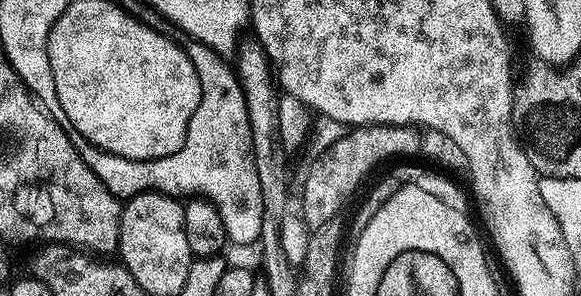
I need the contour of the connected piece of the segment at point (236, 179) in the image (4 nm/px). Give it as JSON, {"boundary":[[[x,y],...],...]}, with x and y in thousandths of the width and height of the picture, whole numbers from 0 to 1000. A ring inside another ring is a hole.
{"boundary":[[[325,132],[322,145],[315,152],[317,179],[327,209],[334,209],[334,236],[348,291],[348,331],[341,372],[334,372],[334,399],[327,399],[320,466],[299,520],[270,541],[225,541],[162,493],[145,459],[129,463],[131,503],[155,574],[169,588],[176,628],[182,628],[201,676],[219,682],[239,649],[284,649],[305,669],[363,672],[377,696],[394,814],[401,828],[439,828],[451,791],[454,726],[418,294],[401,220],[392,220],[387,193],[339,135]]]}

